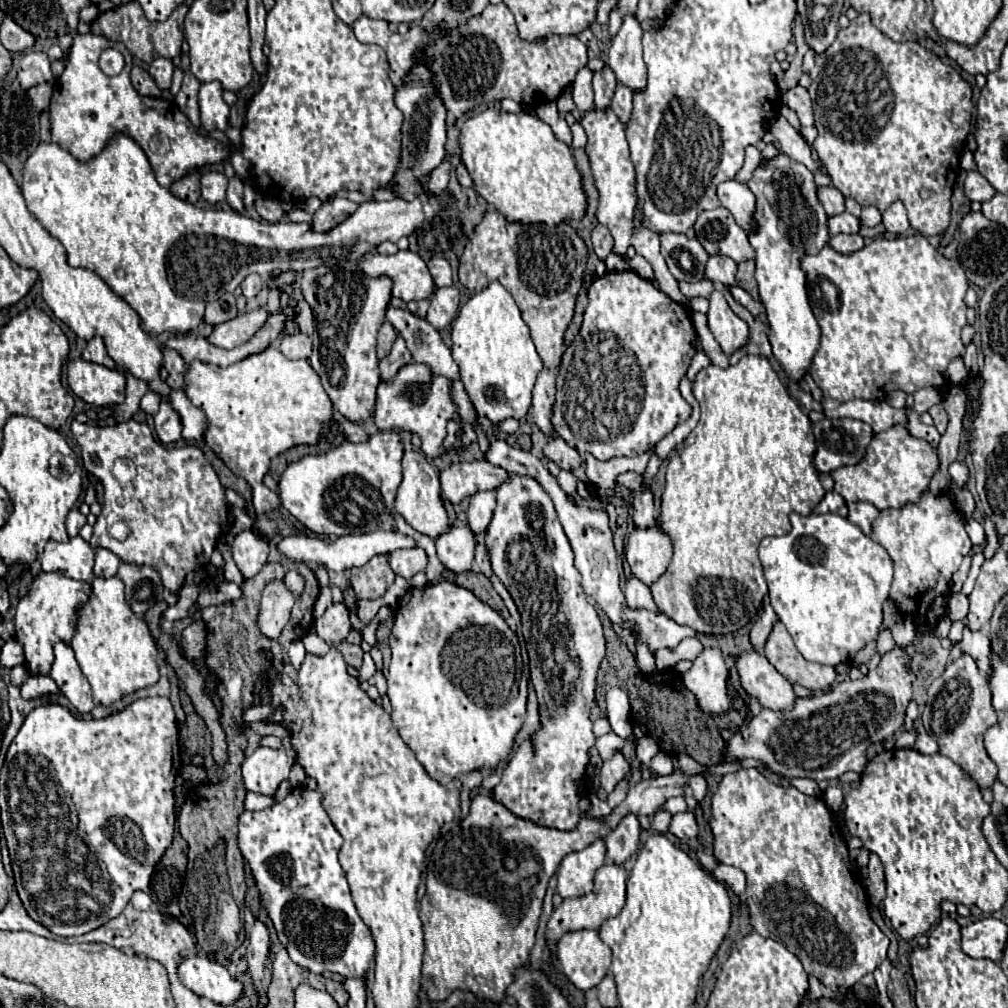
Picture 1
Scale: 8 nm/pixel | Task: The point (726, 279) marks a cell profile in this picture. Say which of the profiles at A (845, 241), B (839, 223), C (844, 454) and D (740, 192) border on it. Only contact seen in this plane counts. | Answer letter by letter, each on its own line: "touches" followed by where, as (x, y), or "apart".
A: apart
B: apart
C: apart
D: apart

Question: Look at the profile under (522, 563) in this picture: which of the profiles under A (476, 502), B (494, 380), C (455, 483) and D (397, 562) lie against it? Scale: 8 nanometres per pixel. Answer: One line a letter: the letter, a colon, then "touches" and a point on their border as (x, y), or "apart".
A: touches (493, 511)
B: apart
C: touches (503, 481)
D: apart

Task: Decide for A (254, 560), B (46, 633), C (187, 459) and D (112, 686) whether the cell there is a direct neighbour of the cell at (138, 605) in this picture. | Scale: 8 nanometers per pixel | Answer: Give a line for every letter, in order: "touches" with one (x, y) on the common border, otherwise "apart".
A: apart
B: apart
C: touches (149, 566)
D: touches (126, 600)

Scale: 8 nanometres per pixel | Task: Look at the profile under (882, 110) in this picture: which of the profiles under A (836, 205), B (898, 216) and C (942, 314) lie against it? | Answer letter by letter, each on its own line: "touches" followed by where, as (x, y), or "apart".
A: touches (839, 190)
B: touches (905, 210)
C: touches (920, 234)

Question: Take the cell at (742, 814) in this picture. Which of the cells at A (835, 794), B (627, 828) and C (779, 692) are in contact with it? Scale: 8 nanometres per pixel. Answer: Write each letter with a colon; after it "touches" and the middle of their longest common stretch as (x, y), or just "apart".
A: touches (827, 805)
B: apart
C: apart

